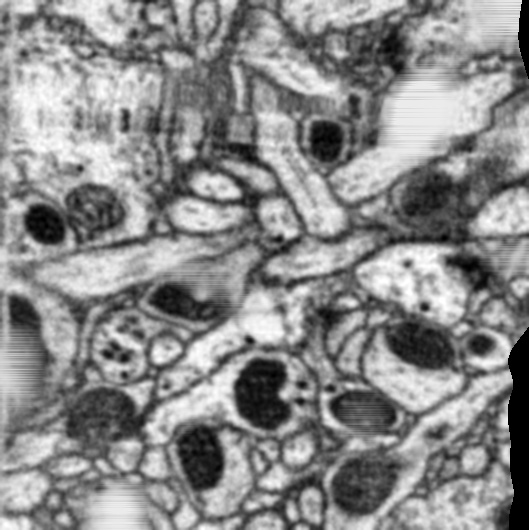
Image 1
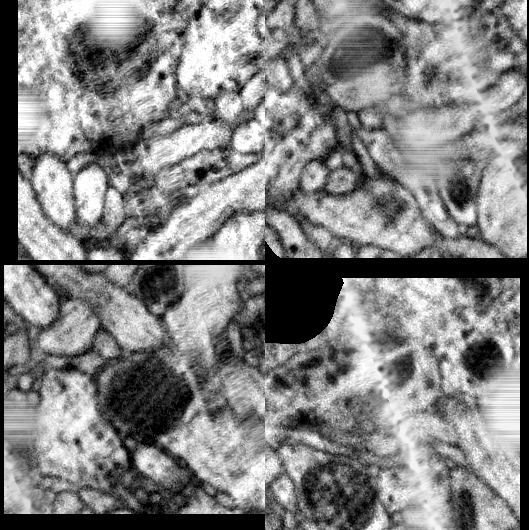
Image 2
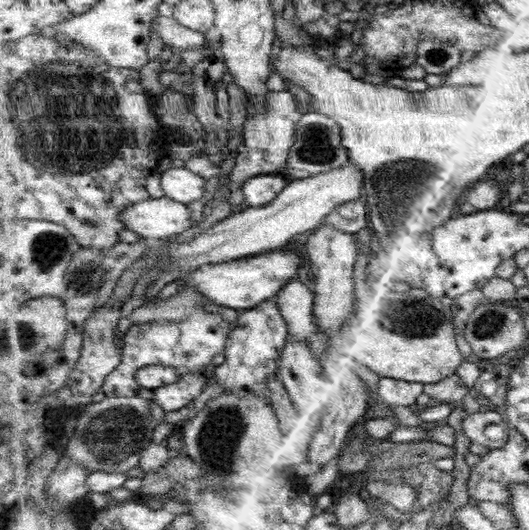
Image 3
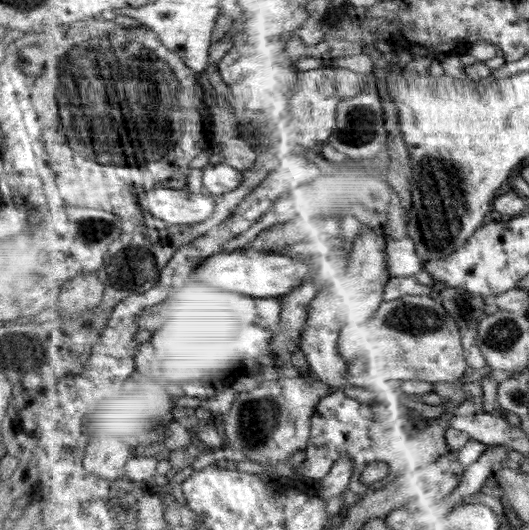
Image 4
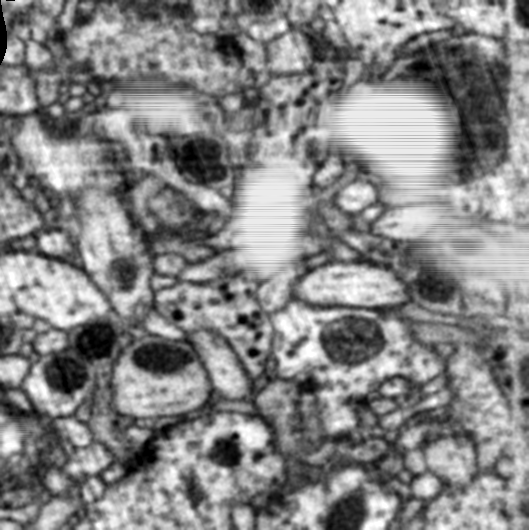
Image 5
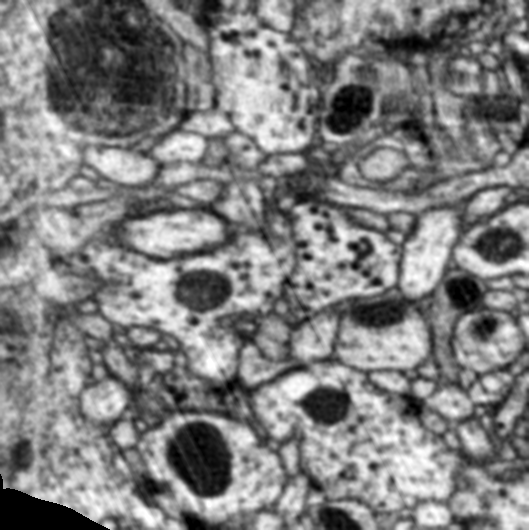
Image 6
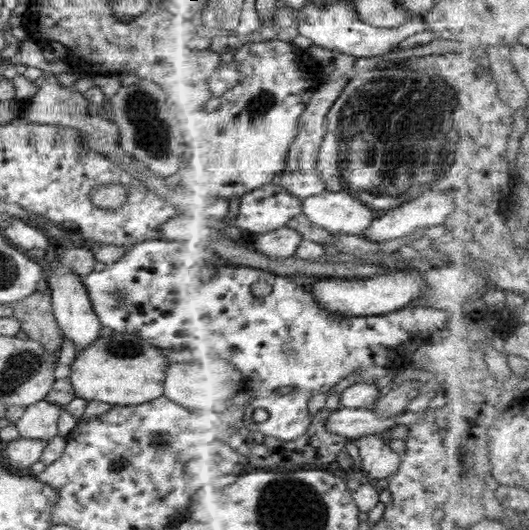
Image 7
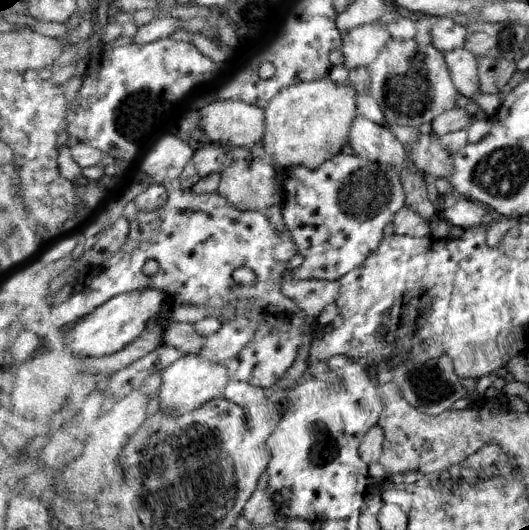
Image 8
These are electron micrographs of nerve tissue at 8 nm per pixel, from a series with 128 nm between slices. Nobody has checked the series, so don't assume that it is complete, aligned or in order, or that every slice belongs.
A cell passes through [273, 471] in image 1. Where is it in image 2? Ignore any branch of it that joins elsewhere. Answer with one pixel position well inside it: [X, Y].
[387, 157]

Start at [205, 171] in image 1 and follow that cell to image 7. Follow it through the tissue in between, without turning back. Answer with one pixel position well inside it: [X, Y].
[334, 212]

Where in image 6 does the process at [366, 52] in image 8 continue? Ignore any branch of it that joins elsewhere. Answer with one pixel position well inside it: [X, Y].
[453, 401]

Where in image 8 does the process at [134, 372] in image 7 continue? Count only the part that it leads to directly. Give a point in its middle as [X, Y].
[307, 122]

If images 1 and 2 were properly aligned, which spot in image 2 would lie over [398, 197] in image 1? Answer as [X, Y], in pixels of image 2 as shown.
[139, 374]

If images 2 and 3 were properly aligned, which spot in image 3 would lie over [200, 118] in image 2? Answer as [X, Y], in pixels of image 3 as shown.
[158, 59]

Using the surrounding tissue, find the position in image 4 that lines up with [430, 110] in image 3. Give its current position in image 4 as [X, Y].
[474, 99]

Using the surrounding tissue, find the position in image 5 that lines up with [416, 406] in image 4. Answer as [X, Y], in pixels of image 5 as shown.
[144, 443]

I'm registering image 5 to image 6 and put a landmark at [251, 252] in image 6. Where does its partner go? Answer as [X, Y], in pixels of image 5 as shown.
[302, 300]

